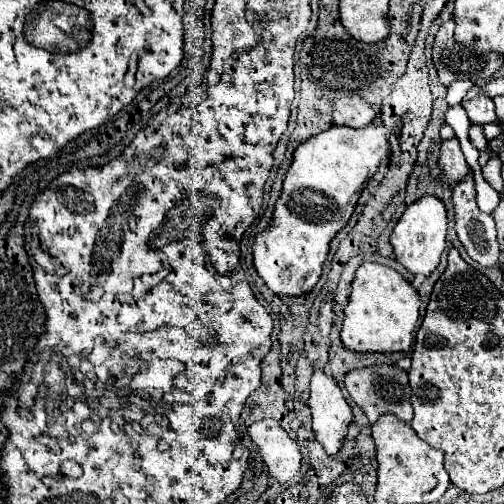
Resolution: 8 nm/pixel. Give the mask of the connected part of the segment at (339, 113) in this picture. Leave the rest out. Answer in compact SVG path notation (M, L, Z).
M350 96L350 98L344 98L334 104L334 124L336 126L364 128L374 118L376 118L376 112L360 96Z

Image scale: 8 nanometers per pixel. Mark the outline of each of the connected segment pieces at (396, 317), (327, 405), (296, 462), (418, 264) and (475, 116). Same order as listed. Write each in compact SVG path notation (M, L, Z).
M362 262L352 282L352 294L344 308L342 344L352 352L408 352L412 330L420 316L418 292L394 270L376 262Z
M314 368L312 372L308 408L316 440L328 450L328 454L336 454L342 448L342 438L354 416L336 380L322 368Z
M264 418L260 422L254 422L248 426L248 436L260 448L268 474L280 484L288 484L300 474L302 454L298 450L298 444L276 420Z
M424 196L424 198L416 200L414 204L410 204L390 234L390 244L394 248L396 260L410 274L430 276L436 270L436 266L440 264L440 256L446 248L446 224L448 224L446 208L440 198Z
M480 94L478 98L474 100L464 100L462 102L468 118L470 118L470 124L476 124L476 126L484 126L488 122L496 122L496 112L494 112L494 102L492 98Z

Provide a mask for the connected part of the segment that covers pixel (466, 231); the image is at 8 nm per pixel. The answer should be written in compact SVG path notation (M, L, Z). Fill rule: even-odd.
M468 174L468 178L464 178L464 182L452 190L452 204L456 218L456 236L466 248L468 256L480 266L496 266L500 250L496 242L494 218L492 214L480 212L476 204L472 174Z

